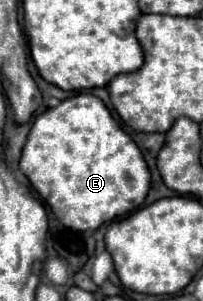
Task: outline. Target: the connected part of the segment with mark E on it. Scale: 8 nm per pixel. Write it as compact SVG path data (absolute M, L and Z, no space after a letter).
M91 93L73 95L33 121L19 159L19 169L31 181L31 187L39 197L53 209L55 217L75 231L99 229L107 221L125 217L143 203L151 182L147 163L135 141L119 127L103 101Z

